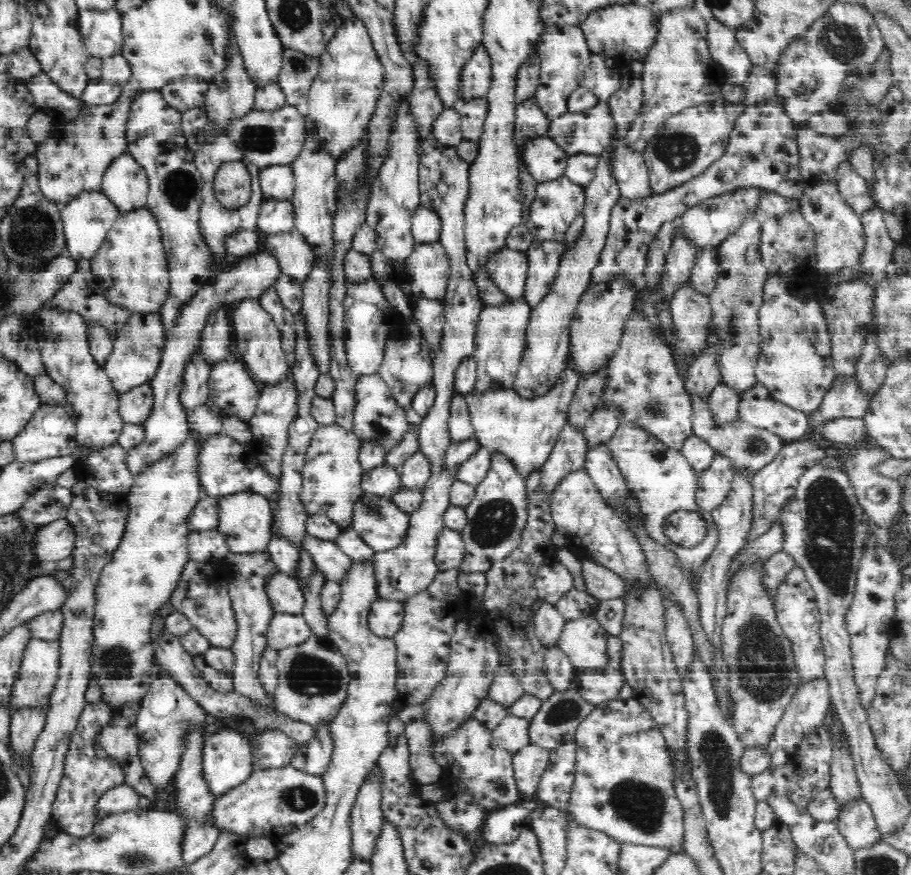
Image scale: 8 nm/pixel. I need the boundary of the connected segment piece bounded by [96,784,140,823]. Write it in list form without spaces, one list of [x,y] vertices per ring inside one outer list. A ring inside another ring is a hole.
[[[128,784],[114,786],[111,790],[106,790],[100,800],[100,806],[97,807],[96,823],[101,821],[105,816],[128,812],[139,809],[140,795],[134,787]]]

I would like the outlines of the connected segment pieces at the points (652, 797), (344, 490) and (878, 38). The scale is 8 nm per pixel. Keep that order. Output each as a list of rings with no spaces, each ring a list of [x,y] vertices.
[[[638,698],[612,699],[597,705],[578,725],[572,741],[576,750],[575,782],[567,813],[580,825],[608,833],[621,844],[661,846],[671,850],[670,855],[676,855],[686,851],[684,810],[676,797],[671,748],[651,714],[646,712],[645,704]]]
[[[339,424],[319,426],[308,444],[306,462],[302,470],[301,504],[308,515],[324,515],[346,532],[353,528],[353,510],[360,498],[363,467],[360,466],[359,452],[361,440],[350,430],[344,430]]]
[[[836,1],[824,16],[820,16],[803,36],[794,40],[779,57],[775,71],[777,96],[782,103],[784,113],[792,120],[794,128],[806,127],[807,121],[814,115],[829,112],[837,104],[838,94],[845,81],[856,72],[864,75],[867,65],[872,65],[886,50],[881,30],[868,9],[854,3]]]

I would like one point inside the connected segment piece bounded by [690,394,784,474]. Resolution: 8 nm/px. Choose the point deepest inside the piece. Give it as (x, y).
(750, 449)

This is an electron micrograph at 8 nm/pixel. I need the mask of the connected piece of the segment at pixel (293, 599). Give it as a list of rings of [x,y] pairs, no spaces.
[[[277,572],[266,583],[266,593],[276,613],[302,615],[305,597],[296,577]]]

